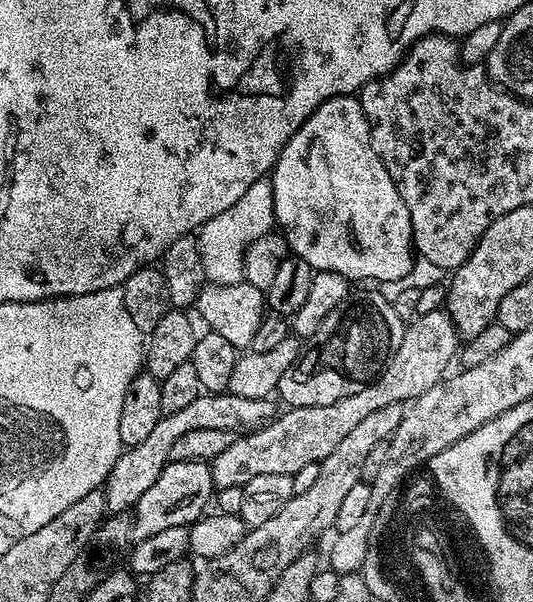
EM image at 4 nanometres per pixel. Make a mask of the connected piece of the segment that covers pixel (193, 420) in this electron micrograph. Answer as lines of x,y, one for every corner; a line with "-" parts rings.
226,391
222,393
200,393
193,403
188,403
182,411
177,411
168,417
162,417
153,427
152,433
146,437
145,443
132,445
124,448
123,454
113,463
113,471
109,471
107,480
103,482
101,488
103,497
107,501
107,513
126,513
134,510
135,505
153,487
157,475
171,461
169,450
173,447
176,439
181,439
181,435
189,431
198,431
199,428
216,429
217,431
229,431
236,435
244,431
261,429
268,421
274,421
277,416
276,402
262,397
261,399
241,399
241,395
233,395

